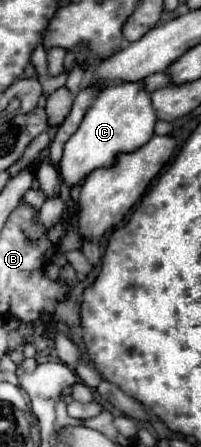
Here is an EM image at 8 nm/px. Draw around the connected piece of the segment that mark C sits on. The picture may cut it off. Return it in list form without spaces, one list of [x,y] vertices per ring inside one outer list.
[[[115,82],[103,86],[77,132],[65,142],[63,158],[59,162],[63,180],[69,186],[77,186],[83,182],[83,174],[87,174],[87,170],[95,170],[95,166],[107,166],[107,162],[111,162],[111,158],[123,150],[135,150],[135,146],[143,146],[143,142],[153,136],[155,120],[151,94],[145,90],[143,82]]]

